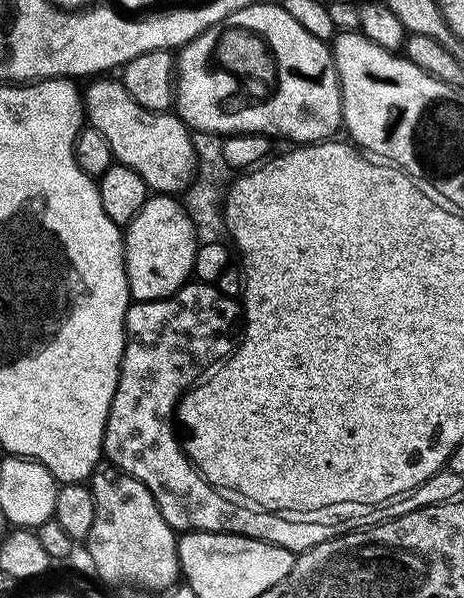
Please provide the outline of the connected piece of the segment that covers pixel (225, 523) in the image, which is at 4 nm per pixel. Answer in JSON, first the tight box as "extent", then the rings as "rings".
{"extent":[104,272,342,556],"rings":[[[230,272],[223,274],[222,279],[220,279],[216,285],[187,284],[183,286],[173,298],[165,298],[159,302],[139,302],[131,305],[129,312],[126,313],[126,354],[122,357],[122,374],[118,378],[116,396],[112,400],[112,408],[110,409],[109,420],[106,425],[106,445],[104,447],[104,454],[108,459],[109,465],[113,466],[115,470],[125,474],[127,478],[135,478],[136,481],[140,484],[144,484],[148,488],[148,492],[152,492],[152,496],[156,500],[156,504],[160,508],[164,520],[168,520],[170,527],[172,527],[179,535],[235,534],[236,536],[247,538],[248,540],[267,542],[273,546],[284,548],[296,556],[301,556],[308,552],[312,552],[312,548],[320,548],[320,544],[331,542],[334,538],[342,537],[342,533],[339,530],[330,530],[330,526],[324,525],[321,520],[299,520],[297,517],[287,516],[281,512],[271,512],[261,508],[251,508],[249,505],[243,504],[241,501],[227,496],[223,491],[219,490],[217,486],[206,481],[206,477],[194,467],[193,462],[190,461],[190,457],[186,455],[185,450],[182,449],[180,434],[176,429],[176,411],[178,404],[182,401],[187,391],[189,391],[191,387],[203,377],[203,375],[209,376],[214,373],[217,378],[222,378],[222,374],[226,374],[226,370],[230,370],[230,366],[234,366],[234,362],[238,362],[238,356],[234,352],[236,349],[236,338],[234,342],[234,333],[236,333],[237,330],[239,333],[240,330],[240,306],[239,303],[237,306],[237,304],[230,298],[241,299],[243,297],[244,282],[241,277],[233,278],[232,275],[233,273]]]}

